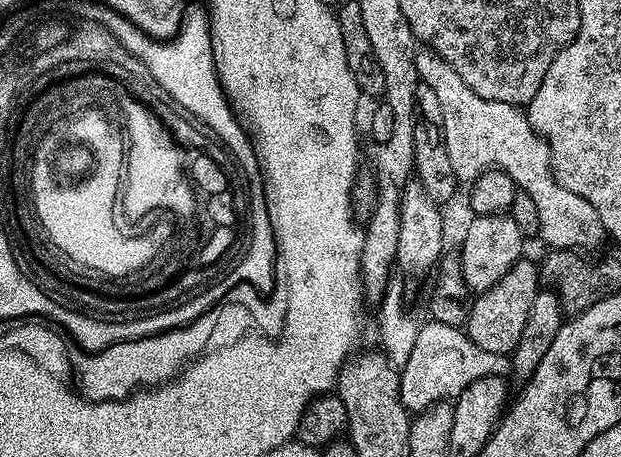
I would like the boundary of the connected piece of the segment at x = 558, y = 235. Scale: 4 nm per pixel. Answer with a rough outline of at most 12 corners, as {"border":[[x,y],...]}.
{"border":[[433,50],[415,59],[441,104],[456,179],[503,170],[533,196],[538,237],[605,238],[593,204],[556,182],[520,107],[477,96]]}

